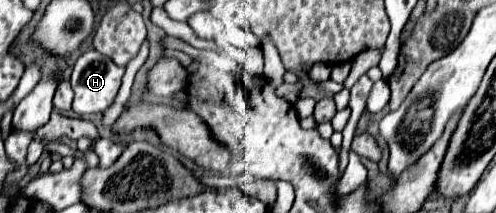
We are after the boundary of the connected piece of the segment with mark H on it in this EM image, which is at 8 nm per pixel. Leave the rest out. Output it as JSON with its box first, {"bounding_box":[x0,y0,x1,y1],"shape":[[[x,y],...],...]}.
{"bounding_box":[71,49,125,115],"shape":[[[95,49],[83,53],[71,73],[71,89],[75,91],[73,111],[77,115],[103,113],[113,103],[123,73],[125,67],[115,65]]]}

